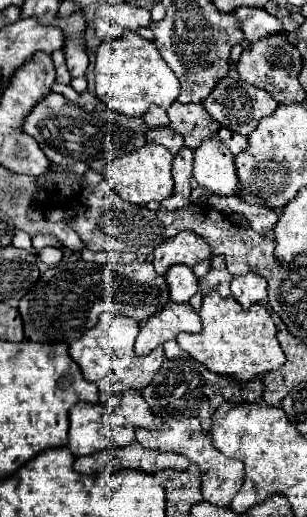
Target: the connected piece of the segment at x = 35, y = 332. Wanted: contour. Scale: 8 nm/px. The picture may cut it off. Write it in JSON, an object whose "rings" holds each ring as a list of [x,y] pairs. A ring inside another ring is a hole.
{"rings":[[[75,261],[73,269],[57,265],[47,269],[35,283],[35,291],[29,291],[19,303],[19,315],[25,323],[25,339],[35,343],[71,343],[91,329],[103,313],[131,317],[137,323],[145,323],[167,305],[169,289],[165,277],[157,275],[151,263],[127,263],[127,265],[101,265]]]}

